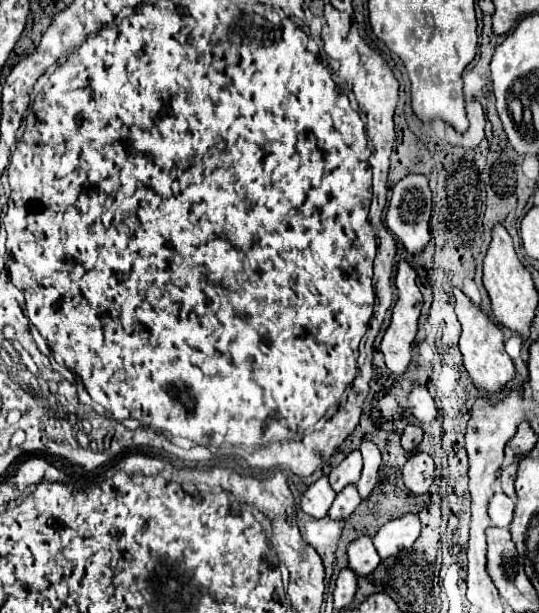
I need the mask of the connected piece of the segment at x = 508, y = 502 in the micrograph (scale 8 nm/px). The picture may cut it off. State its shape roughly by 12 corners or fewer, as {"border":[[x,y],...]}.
{"border":[[495,493],[487,513],[491,525],[509,527],[513,507],[511,497]]}

